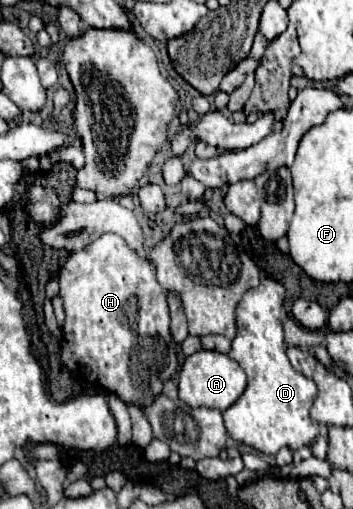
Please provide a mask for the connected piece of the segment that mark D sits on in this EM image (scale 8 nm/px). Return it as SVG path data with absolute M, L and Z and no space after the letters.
M267 276L257 288L245 292L237 306L237 336L229 352L229 358L239 362L245 370L249 384L243 396L223 412L225 428L233 440L263 454L277 454L281 448L291 448L295 452L303 446L311 446L321 434L319 424L309 416L317 398L317 386L301 372L295 372L285 354L281 320L283 294L285 288Z

